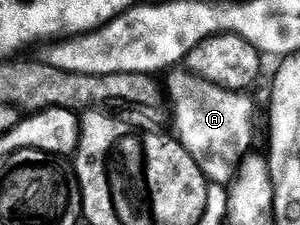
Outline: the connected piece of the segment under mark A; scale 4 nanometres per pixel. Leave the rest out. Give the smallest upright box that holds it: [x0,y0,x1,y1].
[166,68,255,185]

